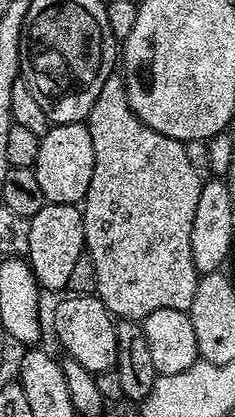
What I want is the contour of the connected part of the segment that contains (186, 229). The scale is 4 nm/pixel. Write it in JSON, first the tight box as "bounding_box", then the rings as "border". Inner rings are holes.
{"bounding_box":[83,75,203,323],"border":[[[114,75],[100,82],[99,88],[93,97],[93,105],[89,108],[87,124],[91,131],[91,147],[94,148],[95,167],[91,171],[91,183],[87,187],[87,195],[83,202],[83,216],[85,219],[85,248],[87,256],[95,267],[95,279],[97,280],[96,296],[101,298],[101,302],[108,307],[110,314],[114,318],[124,319],[134,323],[140,322],[151,311],[160,309],[184,309],[186,311],[191,307],[195,299],[195,291],[199,274],[195,267],[195,259],[191,255],[191,227],[195,223],[195,206],[199,203],[199,191],[203,184],[203,177],[197,174],[197,169],[193,166],[193,161],[189,158],[189,153],[184,144],[143,123],[131,111],[127,103],[127,91],[125,90],[124,80],[120,76]]]}

